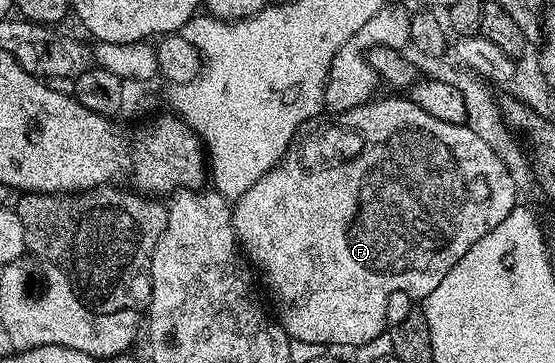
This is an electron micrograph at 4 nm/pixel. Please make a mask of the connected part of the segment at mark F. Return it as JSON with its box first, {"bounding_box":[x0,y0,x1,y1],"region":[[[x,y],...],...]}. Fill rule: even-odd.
{"bounding_box":[232,96,519,347],"region":[[[389,96],[393,97],[385,97],[382,101],[370,99],[351,111],[318,115],[306,121],[293,136],[288,151],[281,156],[281,162],[263,174],[243,196],[236,198],[232,206],[233,229],[237,233],[240,248],[259,273],[261,268],[261,273],[277,300],[276,316],[279,324],[294,342],[356,347],[386,332],[385,316],[389,313],[389,296],[392,293],[406,293],[417,299],[431,295],[431,291],[443,283],[443,275],[447,275],[447,271],[459,263],[461,254],[471,251],[472,245],[479,243],[479,239],[491,231],[491,227],[499,227],[499,223],[503,223],[503,219],[507,219],[507,215],[518,204],[519,192],[500,156],[491,147],[487,147],[467,124],[443,122],[423,111],[408,96]]]}

